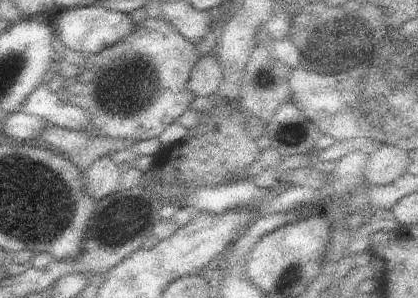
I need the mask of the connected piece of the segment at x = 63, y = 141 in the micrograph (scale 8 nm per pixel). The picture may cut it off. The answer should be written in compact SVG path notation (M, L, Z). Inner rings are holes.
M48 123L46 131L40 133L38 138L70 160L82 174L86 173L88 167L98 158L111 155L114 151L129 149L135 143L132 139L96 139L82 132L68 131L66 127L58 127L54 123Z

